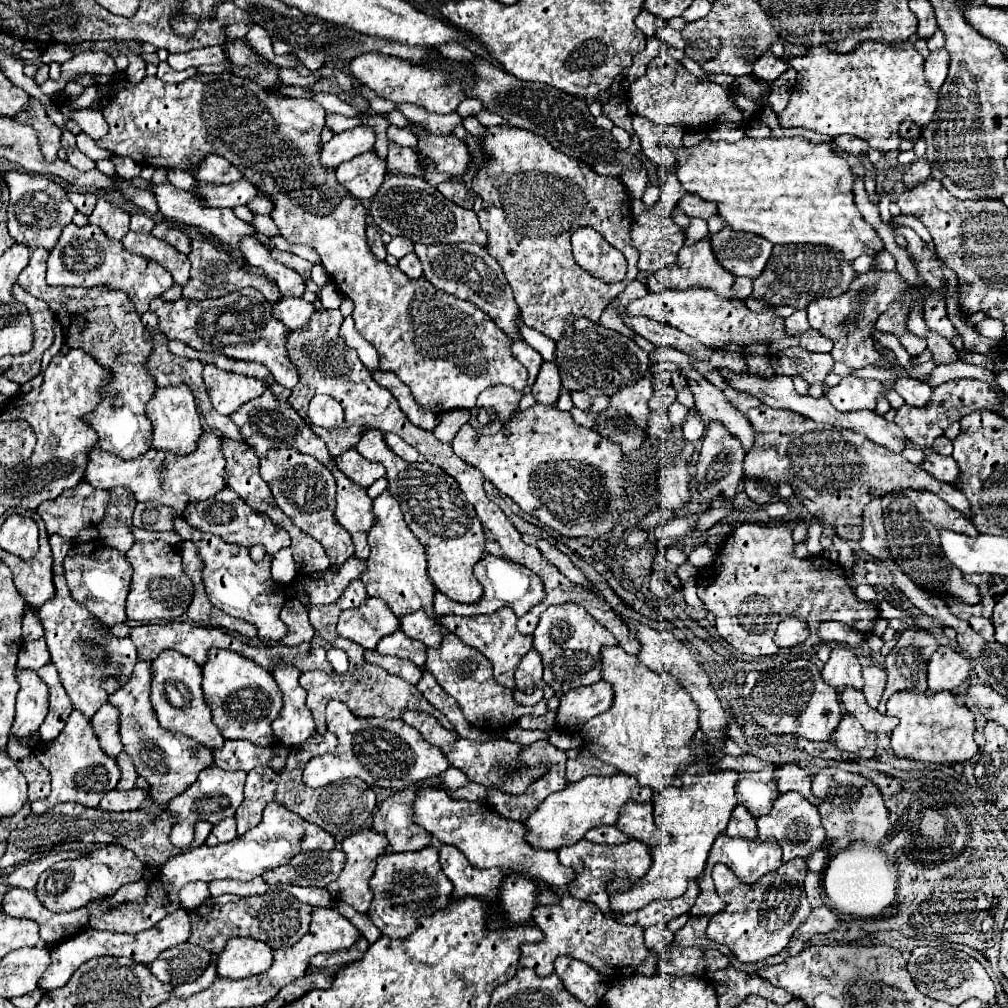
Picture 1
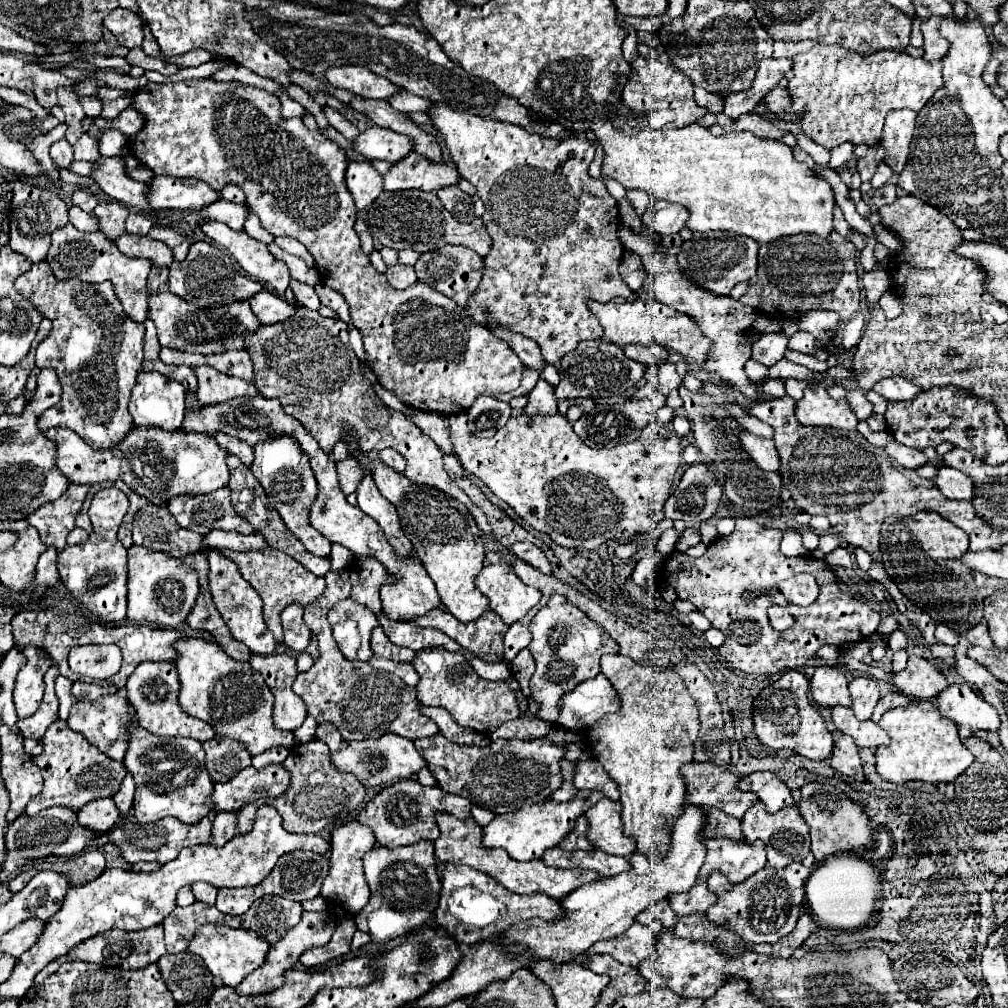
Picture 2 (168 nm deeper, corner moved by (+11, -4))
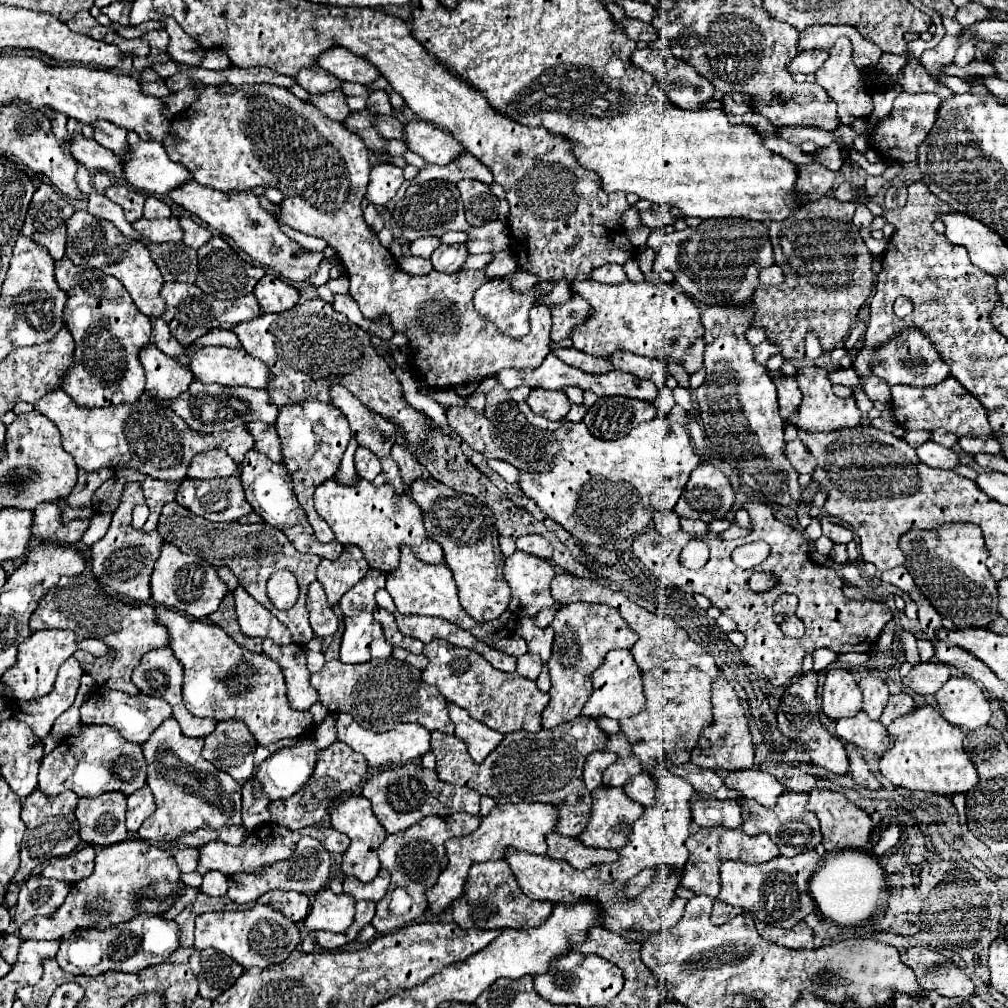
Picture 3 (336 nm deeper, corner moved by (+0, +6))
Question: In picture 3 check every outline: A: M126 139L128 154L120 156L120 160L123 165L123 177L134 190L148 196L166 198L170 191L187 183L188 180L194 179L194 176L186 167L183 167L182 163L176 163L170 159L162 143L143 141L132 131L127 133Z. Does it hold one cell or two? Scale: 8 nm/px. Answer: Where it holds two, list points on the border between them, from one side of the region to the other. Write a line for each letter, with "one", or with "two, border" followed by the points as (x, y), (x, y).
A: one

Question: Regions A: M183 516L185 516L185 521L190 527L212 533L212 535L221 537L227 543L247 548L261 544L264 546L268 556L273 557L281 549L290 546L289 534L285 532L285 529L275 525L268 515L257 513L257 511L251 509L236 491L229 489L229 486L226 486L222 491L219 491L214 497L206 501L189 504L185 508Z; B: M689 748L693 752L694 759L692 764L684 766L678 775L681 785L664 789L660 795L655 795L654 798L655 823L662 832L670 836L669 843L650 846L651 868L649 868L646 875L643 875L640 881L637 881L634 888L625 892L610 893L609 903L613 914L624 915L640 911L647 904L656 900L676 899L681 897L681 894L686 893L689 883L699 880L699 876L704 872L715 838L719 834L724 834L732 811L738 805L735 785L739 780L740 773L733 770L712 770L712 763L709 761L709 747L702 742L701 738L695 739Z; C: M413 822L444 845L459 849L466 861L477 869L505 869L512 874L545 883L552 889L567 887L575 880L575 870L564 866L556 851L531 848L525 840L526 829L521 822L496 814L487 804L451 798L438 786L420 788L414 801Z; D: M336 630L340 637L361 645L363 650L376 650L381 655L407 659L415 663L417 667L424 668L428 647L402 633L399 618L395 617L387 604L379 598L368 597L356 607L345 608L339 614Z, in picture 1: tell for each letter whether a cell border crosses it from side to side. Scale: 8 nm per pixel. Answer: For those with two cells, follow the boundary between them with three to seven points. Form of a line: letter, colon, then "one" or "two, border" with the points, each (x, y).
A: one
B: one
C: one
D: two, border (399, 630), (397, 629), (383, 636), (378, 641), (376, 649)

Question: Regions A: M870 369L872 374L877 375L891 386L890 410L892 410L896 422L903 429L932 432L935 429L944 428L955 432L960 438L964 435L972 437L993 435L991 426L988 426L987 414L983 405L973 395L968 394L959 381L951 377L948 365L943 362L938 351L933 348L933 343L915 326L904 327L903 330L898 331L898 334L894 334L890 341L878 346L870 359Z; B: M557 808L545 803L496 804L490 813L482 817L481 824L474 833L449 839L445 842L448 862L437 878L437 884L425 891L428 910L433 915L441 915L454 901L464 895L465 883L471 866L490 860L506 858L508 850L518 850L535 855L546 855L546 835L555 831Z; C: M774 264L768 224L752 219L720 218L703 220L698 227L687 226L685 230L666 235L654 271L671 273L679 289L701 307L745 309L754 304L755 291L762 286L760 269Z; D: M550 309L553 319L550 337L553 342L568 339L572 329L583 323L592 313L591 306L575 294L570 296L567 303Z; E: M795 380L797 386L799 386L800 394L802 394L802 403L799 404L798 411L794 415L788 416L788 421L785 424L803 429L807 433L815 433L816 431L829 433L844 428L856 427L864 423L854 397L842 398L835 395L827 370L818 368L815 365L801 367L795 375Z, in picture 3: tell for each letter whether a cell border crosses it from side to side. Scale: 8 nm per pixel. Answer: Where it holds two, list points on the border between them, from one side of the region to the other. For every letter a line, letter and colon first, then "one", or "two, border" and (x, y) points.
A: two, border (950, 376), (930, 386), (920, 387), (895, 384), (891, 387)
B: one
C: one
D: one
E: one

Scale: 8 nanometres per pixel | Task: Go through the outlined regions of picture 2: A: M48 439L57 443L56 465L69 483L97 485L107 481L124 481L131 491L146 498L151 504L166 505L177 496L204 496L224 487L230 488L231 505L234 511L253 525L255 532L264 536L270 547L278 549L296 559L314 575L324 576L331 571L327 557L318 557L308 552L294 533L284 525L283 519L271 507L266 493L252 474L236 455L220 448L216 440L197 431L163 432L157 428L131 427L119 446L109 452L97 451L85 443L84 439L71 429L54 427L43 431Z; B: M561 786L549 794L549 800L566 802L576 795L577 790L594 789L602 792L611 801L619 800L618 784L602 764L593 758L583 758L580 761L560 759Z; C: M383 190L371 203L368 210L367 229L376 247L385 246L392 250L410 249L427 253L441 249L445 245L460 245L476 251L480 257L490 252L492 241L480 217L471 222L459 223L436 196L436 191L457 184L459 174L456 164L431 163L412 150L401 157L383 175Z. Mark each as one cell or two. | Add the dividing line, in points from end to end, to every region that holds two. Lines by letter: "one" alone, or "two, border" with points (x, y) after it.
A: two, border (228, 453), (225, 458), (228, 469), (227, 485)
B: two, border (573, 762), (572, 783), (576, 790)
C: two, border (383, 190), (394, 191), (417, 188), (435, 192)

